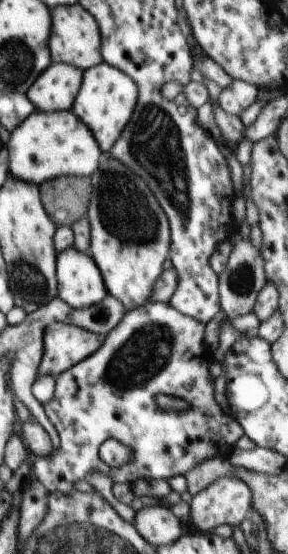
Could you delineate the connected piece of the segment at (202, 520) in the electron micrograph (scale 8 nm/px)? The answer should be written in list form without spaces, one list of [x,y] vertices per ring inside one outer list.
[[[221,478],[192,497],[190,520],[199,531],[214,532],[219,525],[239,526],[252,507],[252,493],[240,478]]]

